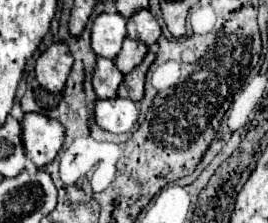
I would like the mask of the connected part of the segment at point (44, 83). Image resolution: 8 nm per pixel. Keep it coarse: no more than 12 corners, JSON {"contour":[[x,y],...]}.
{"contour":[[53,43],[35,65],[39,85],[59,93],[73,57],[65,43]]}

